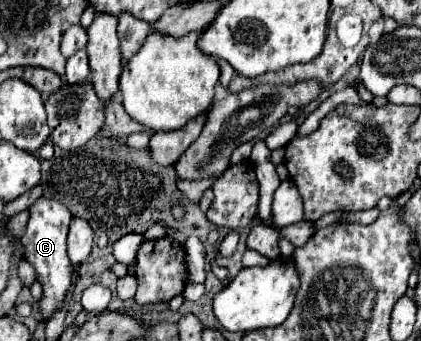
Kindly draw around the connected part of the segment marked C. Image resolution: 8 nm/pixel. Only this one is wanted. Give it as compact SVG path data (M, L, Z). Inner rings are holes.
M41 196L31 205L28 226L26 226L24 236L20 238L24 244L24 260L32 264L36 272L36 280L42 284L42 298L38 302L42 322L50 320L54 312L62 310L66 294L72 286L74 266L66 254L66 234L68 234L70 220L72 220L72 214L68 212L68 208L54 198Z

